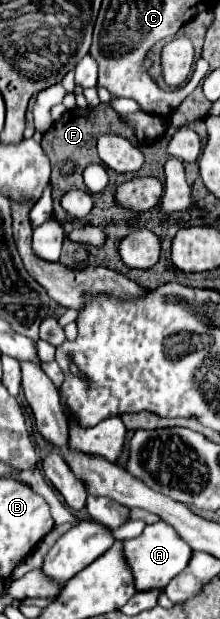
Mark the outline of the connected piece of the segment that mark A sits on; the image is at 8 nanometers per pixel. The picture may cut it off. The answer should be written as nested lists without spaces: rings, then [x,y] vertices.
[[[162,521],[146,525],[142,535],[124,541],[124,559],[132,571],[134,587],[138,591],[164,589],[174,575],[184,571],[190,555],[192,555],[192,549],[176,535],[176,531],[168,523],[162,523]]]

